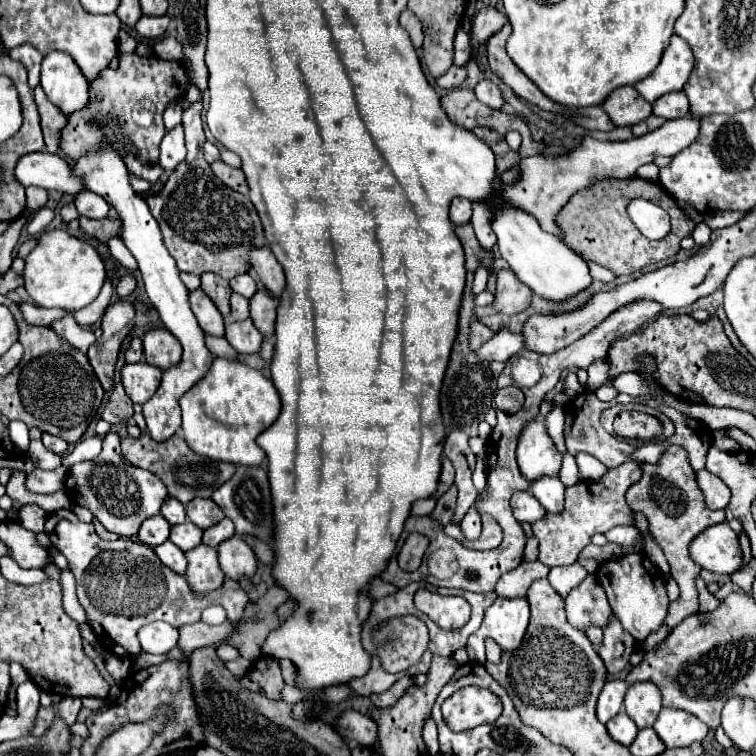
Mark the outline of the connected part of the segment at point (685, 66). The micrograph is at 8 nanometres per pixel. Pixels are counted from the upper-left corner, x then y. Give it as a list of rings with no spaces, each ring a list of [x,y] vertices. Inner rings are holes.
[[[672,35],[668,47],[664,49],[660,65],[634,87],[646,101],[654,103],[660,95],[682,89],[684,83],[688,81],[692,67],[694,67],[692,49],[678,35]]]

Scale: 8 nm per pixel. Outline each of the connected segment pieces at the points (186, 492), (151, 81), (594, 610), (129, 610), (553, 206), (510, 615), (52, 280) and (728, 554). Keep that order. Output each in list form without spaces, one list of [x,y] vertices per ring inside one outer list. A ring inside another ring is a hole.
[[[142,433],[142,437],[124,437],[122,439],[122,455],[136,467],[148,469],[154,475],[160,477],[160,481],[166,485],[168,495],[178,499],[182,505],[196,497],[210,497],[220,485],[224,485],[234,475],[234,465],[212,461],[208,457],[200,457],[192,453],[184,441],[182,435],[174,435],[164,443],[156,443],[150,439],[148,433]]]
[[[120,55],[120,67],[116,71],[104,69],[100,79],[96,79],[96,85],[92,85],[90,103],[68,117],[68,127],[62,131],[62,151],[72,159],[78,159],[86,153],[86,147],[98,147],[104,139],[116,143],[114,147],[124,157],[134,191],[146,193],[164,173],[158,165],[160,143],[166,135],[162,113],[170,101],[184,95],[188,83],[186,71],[178,61],[164,61],[156,55]],[[148,161],[154,163],[154,167],[146,167]]]
[[[588,575],[570,591],[566,597],[566,615],[568,622],[584,633],[591,626],[604,629],[610,623],[612,611],[608,607],[604,589],[594,575]]]
[[[58,509],[58,511],[50,513],[46,523],[44,523],[44,531],[48,533],[50,541],[58,547],[58,551],[70,563],[70,571],[76,577],[76,593],[78,593],[78,599],[80,599],[82,607],[88,613],[88,623],[92,627],[100,625],[102,631],[104,631],[104,637],[110,639],[116,645],[122,645],[128,655],[138,655],[140,653],[140,643],[138,643],[136,633],[146,623],[166,621],[166,623],[176,625],[176,627],[186,625],[186,623],[196,623],[196,621],[200,621],[202,609],[206,609],[210,605],[222,605],[226,609],[226,613],[228,613],[228,619],[238,621],[238,619],[244,617],[248,605],[254,603],[254,601],[250,601],[248,593],[234,579],[226,579],[224,585],[220,589],[212,591],[212,593],[206,593],[206,595],[194,593],[190,589],[190,585],[188,585],[184,575],[174,573],[170,567],[166,567],[164,563],[160,563],[156,559],[156,553],[154,553],[152,547],[148,547],[144,543],[136,545],[132,541],[132,555],[130,555],[130,551],[124,545],[124,539],[118,539],[118,541],[104,541],[104,539],[100,539],[96,535],[96,531],[94,531],[94,525],[92,523],[82,523],[70,509]]]
[[[688,113],[682,119],[666,121],[664,127],[644,137],[634,137],[630,141],[598,141],[586,135],[584,145],[572,151],[572,155],[564,155],[564,159],[544,159],[542,155],[522,159],[518,163],[518,179],[514,181],[514,185],[500,183],[496,195],[500,201],[504,199],[506,205],[534,215],[544,231],[560,235],[560,229],[556,227],[554,219],[576,191],[604,177],[620,177],[620,179],[634,177],[638,167],[652,163],[658,155],[674,157],[698,137],[698,129],[700,129],[700,117],[696,119],[692,117],[692,113]]]
[[[526,597],[516,599],[496,599],[484,615],[480,629],[468,639],[466,651],[472,663],[484,665],[484,639],[492,637],[502,651],[512,651],[520,647],[524,631],[528,627],[530,607]]]
[[[52,229],[40,235],[38,245],[26,257],[24,277],[24,287],[36,305],[74,313],[88,307],[98,297],[100,287],[106,279],[106,269],[100,255],[88,241],[76,239],[64,229]]]
[[[726,521],[712,525],[690,543],[690,557],[708,571],[732,575],[742,565],[738,535]]]

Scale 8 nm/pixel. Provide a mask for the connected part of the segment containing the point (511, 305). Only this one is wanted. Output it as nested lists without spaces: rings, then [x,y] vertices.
[[[500,271],[498,273],[498,289],[496,289],[496,301],[484,309],[474,309],[476,319],[484,319],[488,315],[496,313],[520,313],[528,307],[532,293],[524,283],[520,283],[512,271]]]

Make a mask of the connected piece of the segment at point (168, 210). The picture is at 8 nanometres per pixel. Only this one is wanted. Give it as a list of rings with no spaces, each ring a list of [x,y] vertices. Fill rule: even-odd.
[[[202,101],[184,111],[182,127],[186,133],[186,159],[172,171],[160,193],[148,195],[148,207],[158,221],[162,239],[180,271],[202,275],[206,271],[232,279],[250,269],[250,251],[266,245],[264,227],[252,201],[238,191],[226,187],[204,159],[204,127],[202,127]]]

